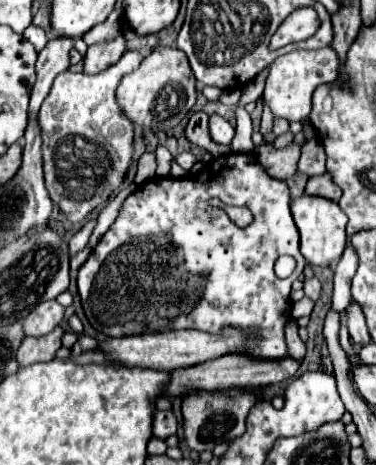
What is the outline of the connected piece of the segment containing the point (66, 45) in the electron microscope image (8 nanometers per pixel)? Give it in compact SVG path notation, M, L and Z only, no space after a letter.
M50 39L48 45L38 53L38 61L36 61L36 83L30 95L30 109L28 109L28 117L34 119L38 115L38 109L44 101L44 97L50 91L52 79L60 73L66 71L70 67L68 61L68 51L74 47L74 43L70 39Z

